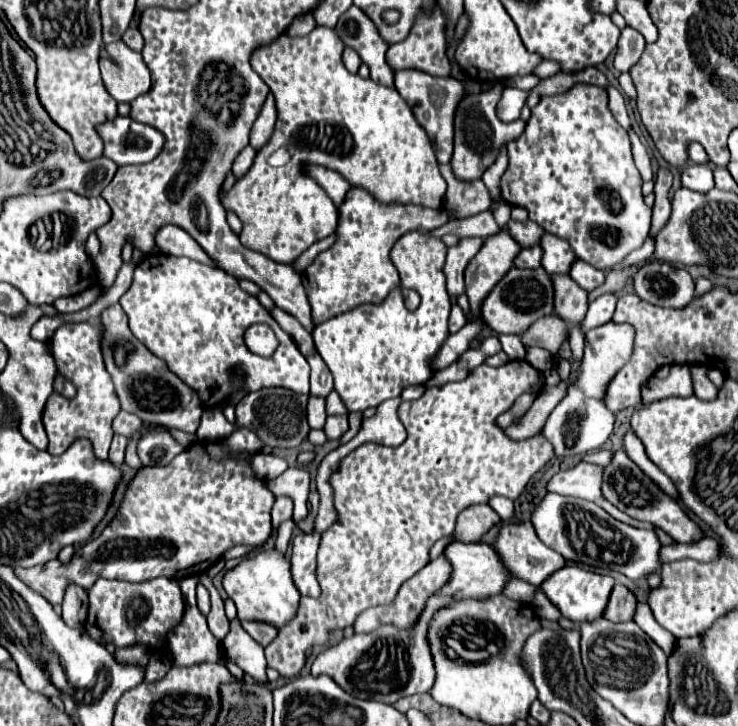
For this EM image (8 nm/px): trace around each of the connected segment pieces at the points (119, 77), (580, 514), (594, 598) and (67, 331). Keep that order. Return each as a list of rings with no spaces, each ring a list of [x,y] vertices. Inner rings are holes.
[[[121,40],[105,46],[105,50],[101,48],[99,52],[99,66],[107,92],[117,102],[131,102],[137,96],[145,94],[151,86],[151,76],[141,54],[127,48]],[[105,50],[107,58],[103,58]]]
[[[547,494],[531,514],[537,538],[559,552],[565,560],[581,562],[595,568],[611,568],[631,580],[645,580],[651,572],[659,572],[659,540],[653,530],[631,528],[611,518],[595,502],[581,498],[567,498],[561,494]]]
[[[563,566],[561,570],[553,572],[541,586],[539,586],[551,604],[559,608],[559,612],[573,620],[573,622],[591,622],[593,618],[601,618],[603,610],[607,606],[607,598],[613,590],[613,578],[611,576],[601,576],[577,566]]]
[[[89,322],[59,326],[59,330],[55,330],[51,338],[57,370],[65,378],[73,380],[73,384],[77,386],[77,396],[73,400],[67,400],[53,392],[45,404],[43,426],[49,436],[49,448],[47,448],[49,454],[63,454],[77,438],[87,438],[93,446],[95,458],[107,460],[109,444],[113,438],[111,422],[115,414],[121,410],[121,406],[113,390],[113,382],[103,366],[99,340],[101,340],[101,324],[89,324]]]

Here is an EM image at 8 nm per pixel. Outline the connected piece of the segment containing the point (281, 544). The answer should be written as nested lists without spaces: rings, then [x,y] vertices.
[[[291,518],[279,524],[279,528],[277,528],[277,540],[275,540],[275,548],[277,548],[277,550],[283,550],[283,552],[287,550],[289,540],[291,540],[295,528],[297,528],[297,524],[295,524]]]

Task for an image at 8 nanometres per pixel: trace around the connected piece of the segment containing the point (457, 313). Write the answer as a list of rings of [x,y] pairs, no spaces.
[[[453,304],[453,308],[451,308],[451,316],[449,316],[449,326],[447,326],[447,330],[451,332],[451,334],[455,334],[457,330],[461,330],[465,326],[465,316],[463,316],[463,310],[457,306],[457,304]]]

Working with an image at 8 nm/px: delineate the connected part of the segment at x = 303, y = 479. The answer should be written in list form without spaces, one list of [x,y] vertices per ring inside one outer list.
[[[287,468],[279,478],[267,480],[273,494],[289,494],[295,502],[293,518],[299,522],[307,516],[307,494],[309,494],[309,472],[305,468]]]

